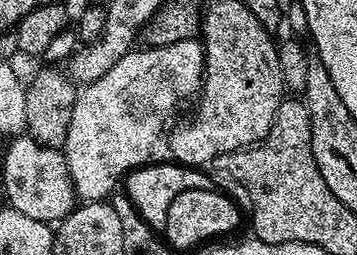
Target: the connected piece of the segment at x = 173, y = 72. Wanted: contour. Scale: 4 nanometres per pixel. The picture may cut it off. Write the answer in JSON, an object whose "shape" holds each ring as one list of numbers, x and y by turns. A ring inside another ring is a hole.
{"shape":[[198,39,182,40,176,44,166,44,160,48,153,48,150,46,140,47,138,50,132,50,124,54,121,58,121,62,117,62,117,66,113,66,113,70,108,70,107,73,101,74,101,78,97,78,97,82,92,84,82,85,78,89,75,97,75,105,73,106,73,118,69,118,69,134,65,138,65,142,62,146,62,153,67,160,69,166,69,174,71,180,75,184,75,195,80,201,83,202,103,202,108,199,116,191,115,188,120,187,121,181,126,177,128,172,132,172,134,168,142,168,144,164,148,163,152,159,151,156,155,152,155,143,160,140,164,135,165,129,168,127,167,119,171,116,171,111,178,106,182,100,187,100,196,95,202,89,203,86,203,46]]}

